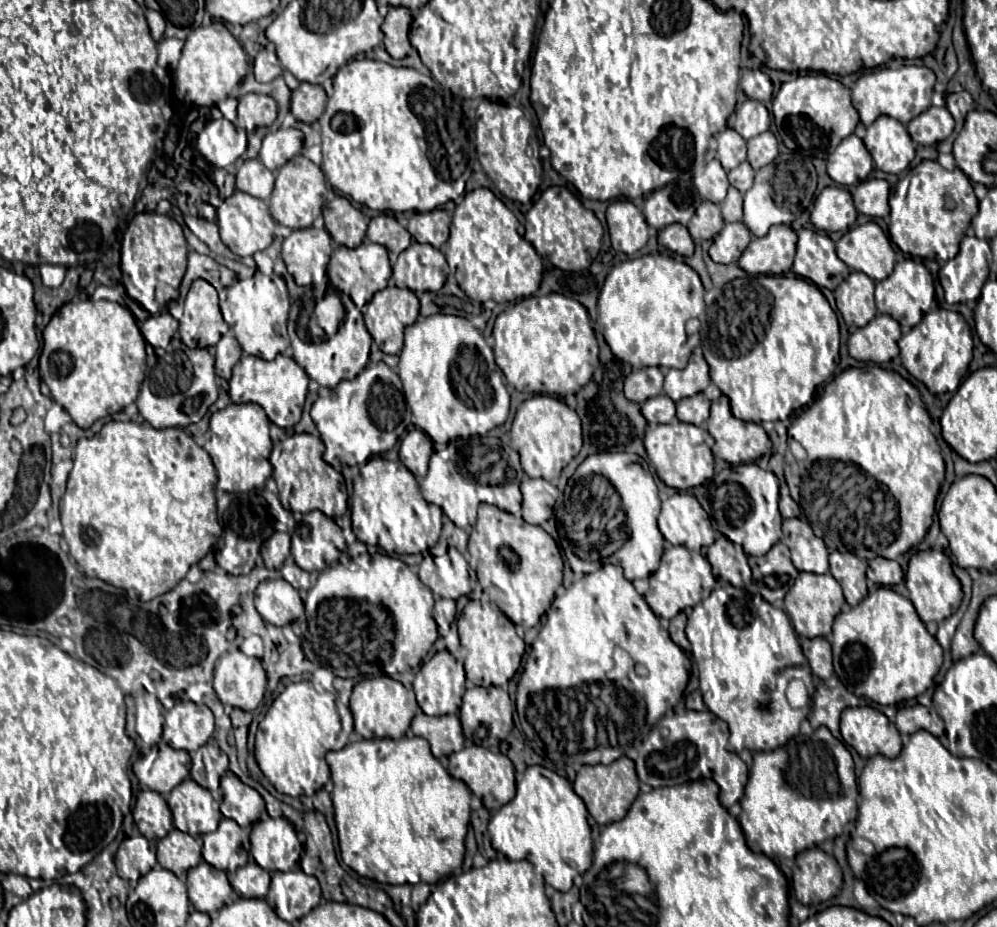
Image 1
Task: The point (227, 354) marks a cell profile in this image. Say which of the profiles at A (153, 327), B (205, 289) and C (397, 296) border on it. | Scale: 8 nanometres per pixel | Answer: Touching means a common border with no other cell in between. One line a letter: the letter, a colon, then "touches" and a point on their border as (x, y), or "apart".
A: apart
B: touches (219, 340)
C: apart

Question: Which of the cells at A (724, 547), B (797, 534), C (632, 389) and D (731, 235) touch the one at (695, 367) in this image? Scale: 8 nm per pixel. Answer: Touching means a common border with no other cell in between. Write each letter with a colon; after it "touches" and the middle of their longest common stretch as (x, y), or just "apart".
A: apart
B: apart
C: touches (663, 382)
D: apart

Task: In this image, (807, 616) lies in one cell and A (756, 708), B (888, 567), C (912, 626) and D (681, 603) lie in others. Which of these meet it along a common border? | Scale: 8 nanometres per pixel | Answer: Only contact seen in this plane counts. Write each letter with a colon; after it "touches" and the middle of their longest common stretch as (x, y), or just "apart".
A: touches (791, 622)
B: apart
C: touches (834, 621)
D: apart

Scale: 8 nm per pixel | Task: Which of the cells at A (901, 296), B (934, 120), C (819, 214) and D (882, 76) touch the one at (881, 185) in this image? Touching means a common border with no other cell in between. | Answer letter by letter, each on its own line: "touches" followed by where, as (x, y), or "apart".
A: apart
B: apart
C: touches (853, 202)
D: apart

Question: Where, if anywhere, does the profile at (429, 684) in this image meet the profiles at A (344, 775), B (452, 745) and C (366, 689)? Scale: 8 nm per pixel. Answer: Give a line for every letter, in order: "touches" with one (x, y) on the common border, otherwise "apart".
A: apart
B: touches (436, 715)
C: touches (415, 699)

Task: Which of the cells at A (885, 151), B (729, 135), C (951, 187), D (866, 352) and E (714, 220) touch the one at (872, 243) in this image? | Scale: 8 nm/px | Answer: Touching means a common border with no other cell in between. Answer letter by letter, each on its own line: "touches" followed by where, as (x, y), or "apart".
A: apart
B: apart
C: touches (892, 243)
D: apart
E: apart

